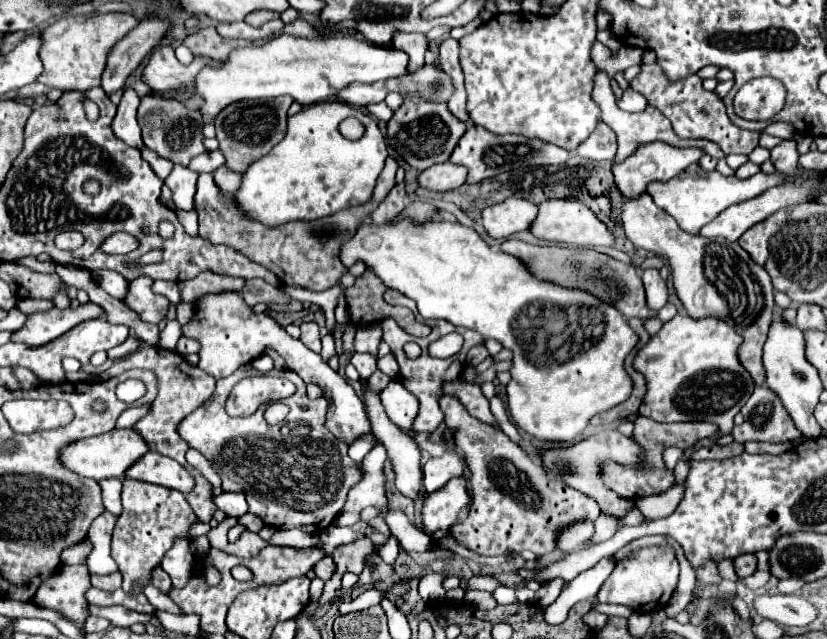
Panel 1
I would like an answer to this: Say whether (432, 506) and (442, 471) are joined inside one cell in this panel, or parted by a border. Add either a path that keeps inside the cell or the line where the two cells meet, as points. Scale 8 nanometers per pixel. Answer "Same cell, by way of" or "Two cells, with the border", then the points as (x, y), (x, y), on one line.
Two cells, with the border (429, 493), (433, 493), (433, 491), (441, 489), (441, 487), (444, 487), (451, 479), (454, 479), (455, 477), (462, 477), (463, 475), (467, 475)

